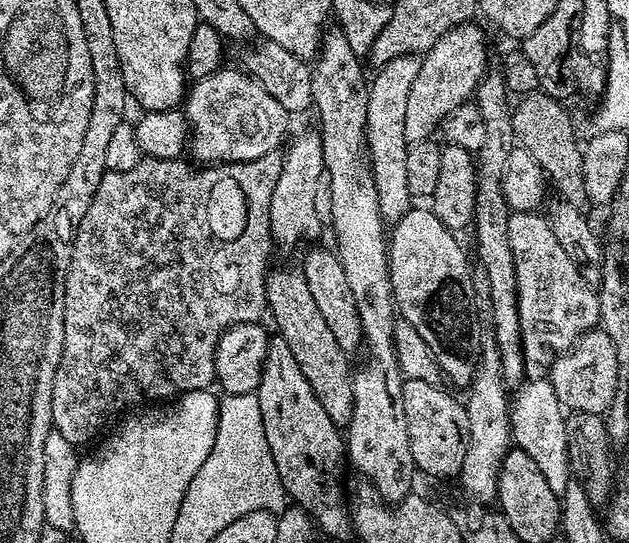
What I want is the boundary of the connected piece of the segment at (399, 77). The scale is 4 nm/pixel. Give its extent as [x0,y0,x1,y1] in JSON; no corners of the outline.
[365,55,420,225]

